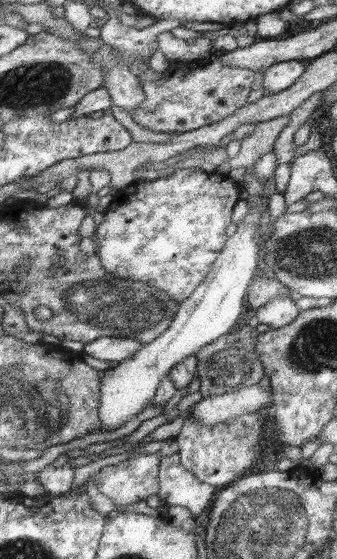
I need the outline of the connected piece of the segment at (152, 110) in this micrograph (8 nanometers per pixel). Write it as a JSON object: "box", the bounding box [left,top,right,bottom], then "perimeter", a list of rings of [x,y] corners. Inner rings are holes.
{"box":[131,57,255,132],"perimeter":[[[212,57],[208,61],[170,61],[164,72],[147,68],[138,75],[140,87],[144,90],[143,102],[132,110],[131,116],[137,124],[153,132],[189,132],[213,125],[224,118],[233,116],[247,102],[249,88],[255,82],[255,72],[247,68],[225,66],[221,58]],[[247,88],[247,90],[239,90]]]}

